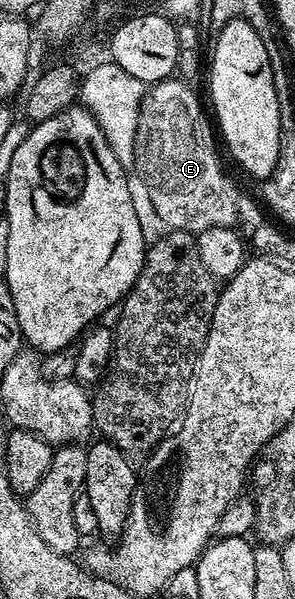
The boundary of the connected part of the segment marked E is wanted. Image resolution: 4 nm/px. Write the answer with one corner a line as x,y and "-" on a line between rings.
172,77
169,79
162,79
160,83
152,83
150,84
149,90
146,92
146,95
143,98
143,101
140,105
140,115
137,117
137,129
136,129
136,141
135,141
135,152
134,152
134,174
139,174
139,179
141,182
143,182
143,187
145,190
147,190
147,195
149,198
151,198
151,207
153,210
156,211
157,214
159,214
159,219
163,223
168,223
166,226
170,228
172,231
189,231
192,233
198,233
200,231
204,231
205,229
209,229
210,227
229,227
234,228
236,224
239,222
239,216
241,214
241,208
239,208
239,199
237,196
235,196
235,187
233,184
230,183
229,180
227,180
227,175
225,172
223,172
223,167
221,164
219,164
219,151
217,148
215,148
215,139
217,143
217,131
216,128
213,126
212,120
209,118
207,120
207,115
205,112
203,112
203,107
201,104
199,104
199,99
197,96
195,96
195,91
192,84
190,82
184,81
183,79
179,77

